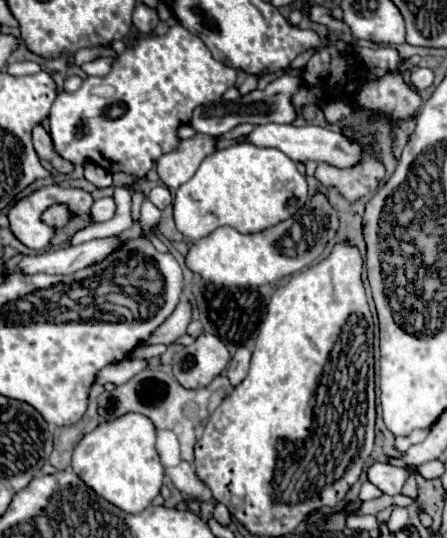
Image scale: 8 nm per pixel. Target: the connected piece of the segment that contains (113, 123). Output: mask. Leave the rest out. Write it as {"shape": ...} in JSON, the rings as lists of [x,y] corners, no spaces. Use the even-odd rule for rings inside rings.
{"shape":[[[172,24],[166,36],[140,38],[134,48],[126,48],[112,64],[112,72],[104,78],[86,78],[72,94],[58,94],[50,108],[50,136],[56,154],[74,164],[92,160],[108,172],[130,172],[146,176],[152,162],[178,146],[176,130],[188,124],[198,104],[218,100],[236,82],[236,70],[214,60],[204,42],[180,24]]]}

